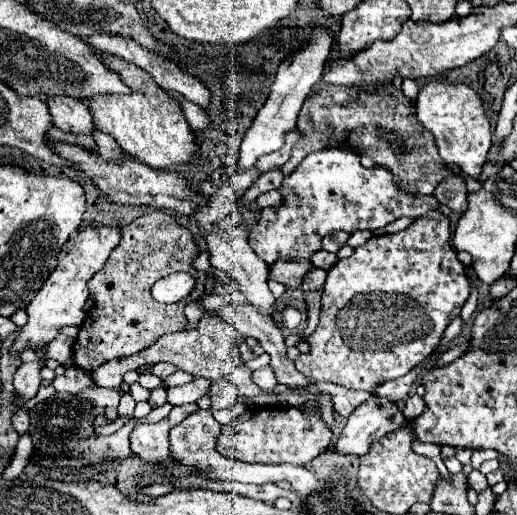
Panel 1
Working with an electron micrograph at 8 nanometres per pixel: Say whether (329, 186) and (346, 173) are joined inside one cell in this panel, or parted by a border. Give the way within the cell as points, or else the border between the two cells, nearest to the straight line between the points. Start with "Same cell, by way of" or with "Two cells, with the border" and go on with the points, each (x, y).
Same cell, by way of (337, 180)

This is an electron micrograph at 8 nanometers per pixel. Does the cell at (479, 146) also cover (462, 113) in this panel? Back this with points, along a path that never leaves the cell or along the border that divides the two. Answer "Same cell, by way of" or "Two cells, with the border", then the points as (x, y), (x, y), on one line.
Same cell, by way of (469, 131)

